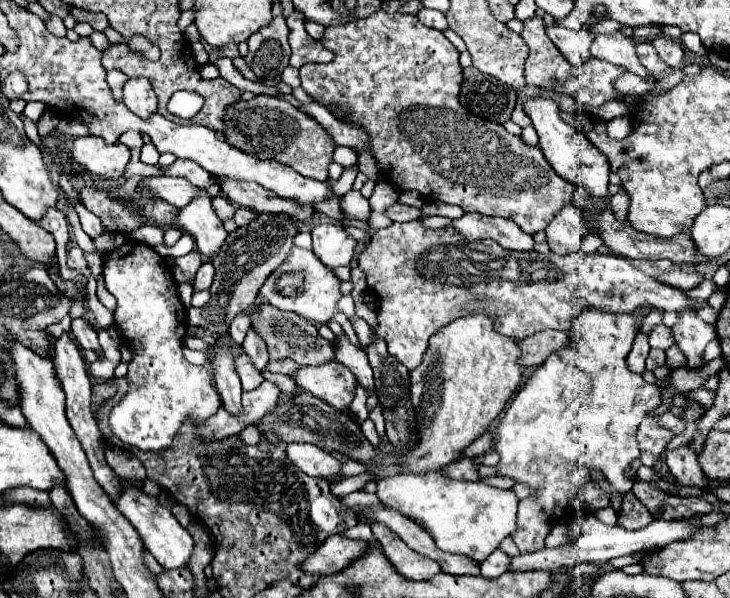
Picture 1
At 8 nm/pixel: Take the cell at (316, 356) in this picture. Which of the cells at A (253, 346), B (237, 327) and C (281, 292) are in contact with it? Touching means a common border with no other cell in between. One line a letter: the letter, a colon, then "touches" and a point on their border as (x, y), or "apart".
A: touches (263, 340)
B: touches (250, 317)
C: touches (290, 311)

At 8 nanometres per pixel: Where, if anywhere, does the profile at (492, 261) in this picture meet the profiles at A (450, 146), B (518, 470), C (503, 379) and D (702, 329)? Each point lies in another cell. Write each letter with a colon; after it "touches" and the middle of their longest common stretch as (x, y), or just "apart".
A: touches (618, 255)
B: touches (597, 308)
C: touches (461, 317)
D: touches (686, 308)

